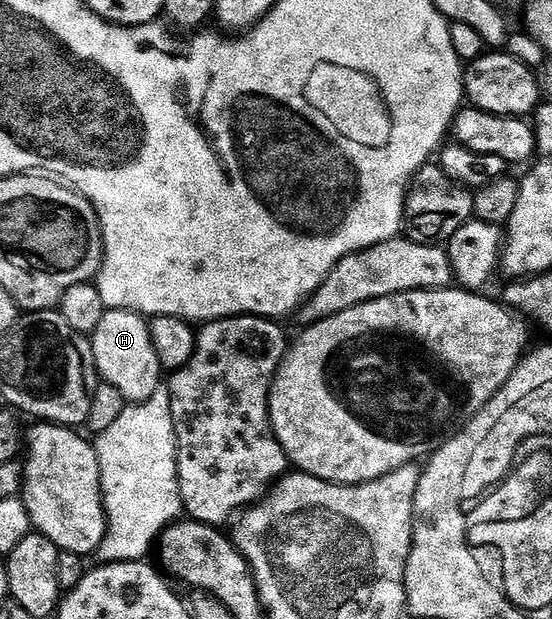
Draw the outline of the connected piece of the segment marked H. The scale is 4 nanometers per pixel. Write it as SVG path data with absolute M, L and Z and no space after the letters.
M132 309L104 312L101 323L97 323L97 329L90 334L90 339L95 369L100 378L106 384L117 387L126 401L144 401L161 388L159 376L164 376L165 370L157 359L157 351L153 351L151 326L144 314L134 313Z

